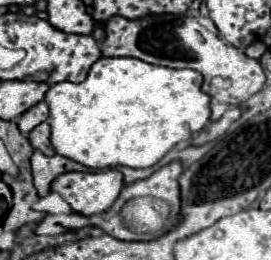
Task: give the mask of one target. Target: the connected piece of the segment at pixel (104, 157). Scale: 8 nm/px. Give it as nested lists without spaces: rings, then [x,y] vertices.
[[[100,57],[92,65],[86,81],[56,83],[48,89],[44,101],[50,107],[48,123],[54,151],[90,169],[110,169],[118,165],[132,169],[152,167],[174,145],[184,143],[192,133],[202,131],[212,115],[210,95],[202,91],[202,75],[198,75],[198,71],[158,67],[132,57]]]

